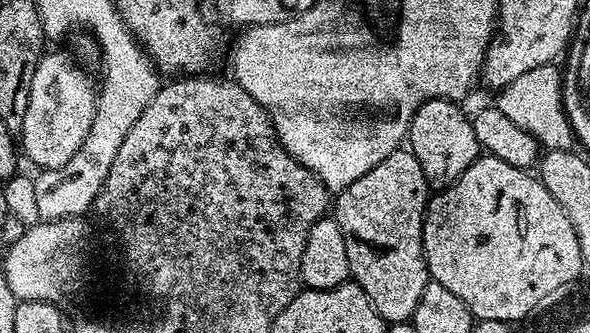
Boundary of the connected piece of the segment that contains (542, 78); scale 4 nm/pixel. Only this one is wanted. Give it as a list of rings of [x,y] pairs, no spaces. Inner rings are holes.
[[[555,63],[534,66],[534,70],[514,78],[510,86],[499,89],[497,96],[500,97],[494,100],[494,106],[499,112],[506,114],[510,122],[514,122],[516,126],[522,126],[526,134],[533,136],[541,149],[566,152],[574,144],[574,124],[573,121],[568,121],[568,116],[564,113],[566,88],[562,83],[561,69],[556,67]]]

